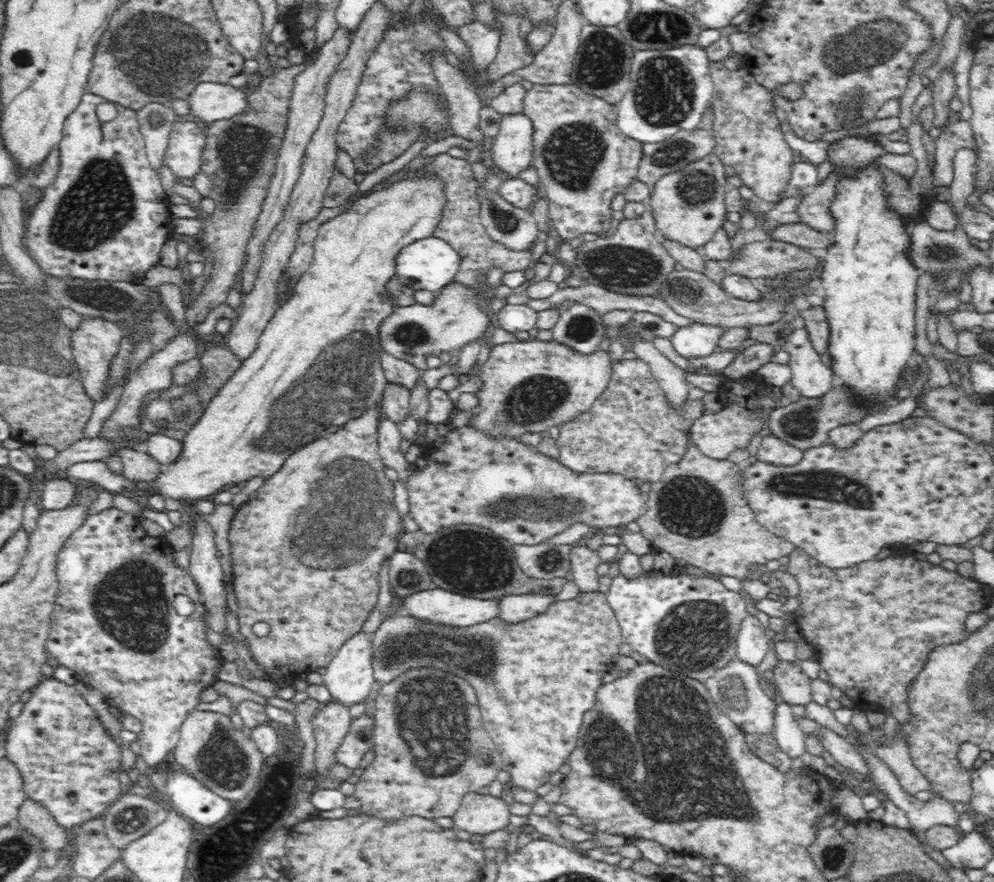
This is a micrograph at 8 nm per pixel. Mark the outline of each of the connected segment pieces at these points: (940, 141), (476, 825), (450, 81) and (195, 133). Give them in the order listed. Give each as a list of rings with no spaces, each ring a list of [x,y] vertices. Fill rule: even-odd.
[[[962,119],[951,121],[935,140],[935,144],[936,165],[932,172],[933,185],[950,187],[953,182],[953,158],[956,151],[963,148],[976,150],[971,124]]]
[[[466,794],[458,810],[451,816],[453,828],[470,834],[488,834],[509,824],[509,802],[504,796]]]
[[[442,56],[432,58],[434,75],[441,86],[441,93],[451,107],[453,134],[480,143],[484,135],[478,129],[480,110],[483,108],[479,92],[471,82]]]
[[[174,118],[163,164],[175,176],[176,183],[172,189],[193,202],[200,202],[201,194],[193,186],[185,185],[181,179],[192,179],[201,173],[201,158],[206,141],[207,137],[196,121]]]

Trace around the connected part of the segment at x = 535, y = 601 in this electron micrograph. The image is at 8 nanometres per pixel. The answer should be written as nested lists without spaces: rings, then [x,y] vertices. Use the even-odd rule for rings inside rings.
[[[543,593],[504,596],[499,602],[499,617],[506,622],[522,622],[548,611],[556,602],[555,596]]]

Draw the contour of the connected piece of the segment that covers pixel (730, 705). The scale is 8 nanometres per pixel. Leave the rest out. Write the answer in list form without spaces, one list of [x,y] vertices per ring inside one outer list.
[[[732,660],[728,666],[715,672],[713,677],[704,682],[708,692],[712,695],[720,710],[730,717],[734,724],[748,734],[773,734],[774,730],[774,708],[776,702],[768,698],[760,686],[758,674],[748,664],[740,664]]]

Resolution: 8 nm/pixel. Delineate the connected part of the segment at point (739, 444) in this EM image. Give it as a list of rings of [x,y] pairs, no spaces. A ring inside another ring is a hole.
[[[757,372],[747,377],[724,377],[720,388],[716,393],[720,396],[721,408],[714,412],[703,414],[696,418],[696,422],[690,427],[691,440],[701,450],[701,453],[712,459],[727,459],[735,450],[746,449],[750,440],[756,433],[764,428],[769,414],[776,408],[776,396],[774,390],[766,392],[768,384],[760,378]],[[752,377],[756,379],[758,386],[754,392]]]

